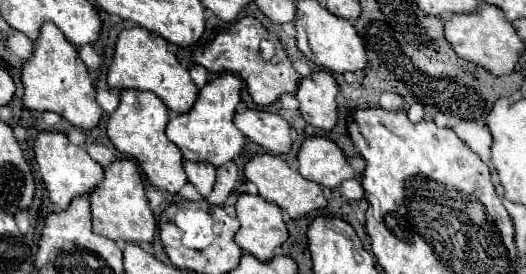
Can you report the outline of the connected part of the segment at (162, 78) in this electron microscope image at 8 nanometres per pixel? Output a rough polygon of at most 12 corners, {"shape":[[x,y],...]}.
{"shape":[[146,28],[118,34],[108,86],[152,92],[176,114],[198,96],[188,68]]}

